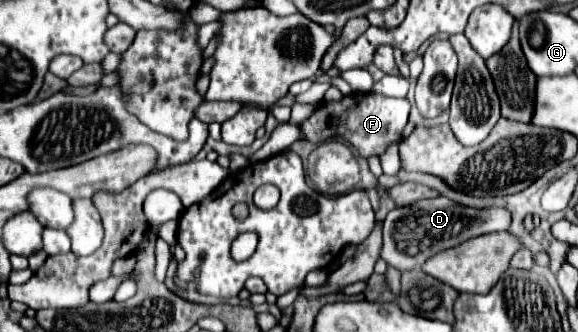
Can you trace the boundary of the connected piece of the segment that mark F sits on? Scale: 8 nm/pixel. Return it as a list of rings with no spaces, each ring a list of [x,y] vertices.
[[[352,94],[344,98],[342,102],[322,102],[320,108],[304,122],[300,124],[304,132],[304,140],[320,144],[334,136],[342,136],[346,142],[350,142],[358,152],[368,156],[380,156],[392,142],[396,142],[408,122],[410,102],[406,98],[388,98],[378,94]]]

